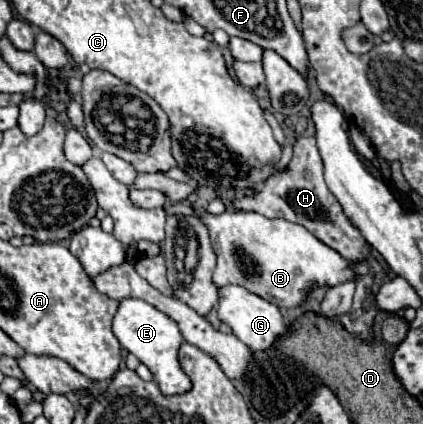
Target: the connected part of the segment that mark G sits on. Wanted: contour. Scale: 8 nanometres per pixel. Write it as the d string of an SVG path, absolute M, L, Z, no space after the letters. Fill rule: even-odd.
M224 286L218 290L220 294L220 306L218 306L218 318L226 322L232 332L252 350L268 350L274 346L274 342L286 334L286 326L282 320L282 314L278 306L262 300L260 296L248 292L242 286Z

